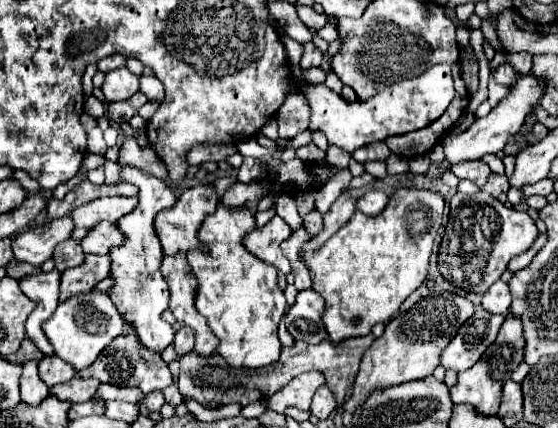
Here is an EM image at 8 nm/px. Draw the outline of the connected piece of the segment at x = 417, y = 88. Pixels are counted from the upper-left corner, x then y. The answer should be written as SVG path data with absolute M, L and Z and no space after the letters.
M433 65L431 69L427 69L425 73L413 79L405 79L387 87L385 91L371 97L369 101L347 103L341 95L333 93L327 85L299 85L299 89L305 93L311 105L309 129L323 131L329 143L349 153L363 145L385 141L387 137L403 135L427 127L429 123L433 123L443 115L443 111L447 109L447 105L455 95L449 65Z

